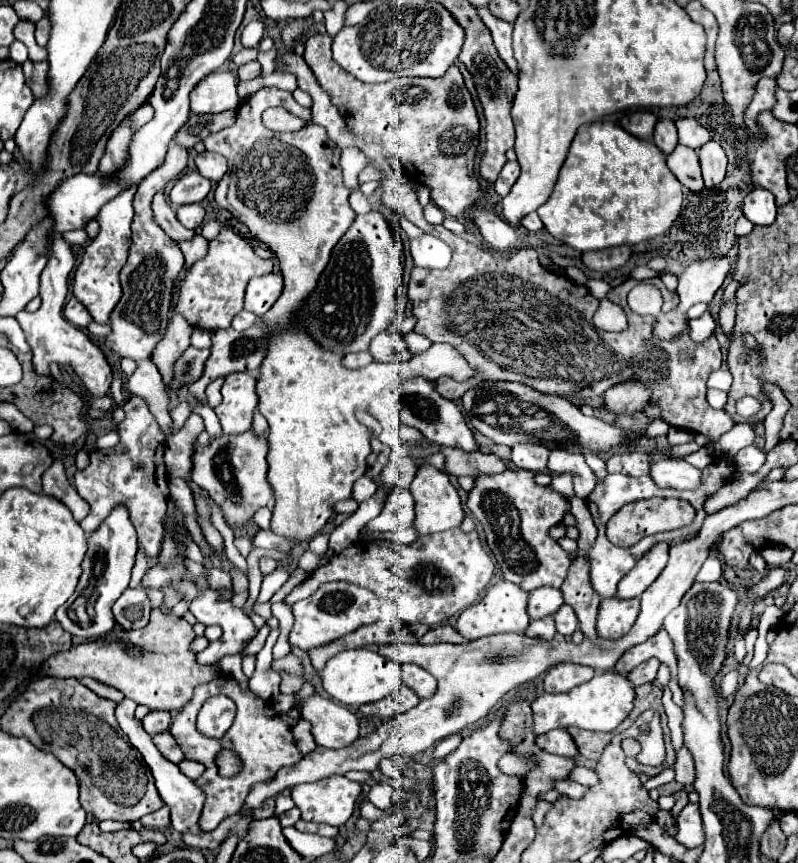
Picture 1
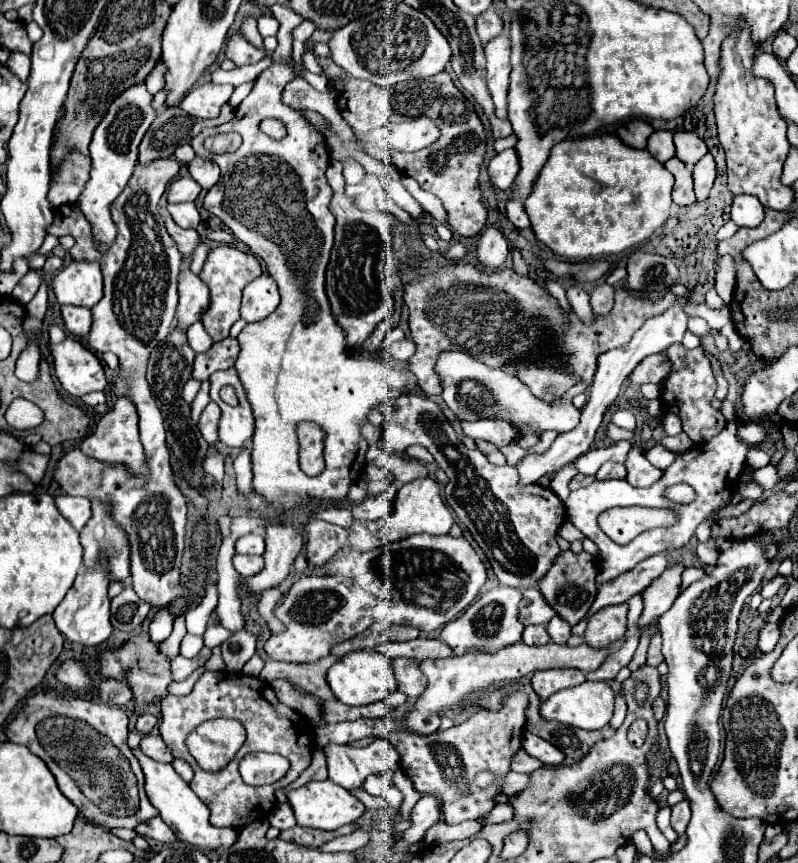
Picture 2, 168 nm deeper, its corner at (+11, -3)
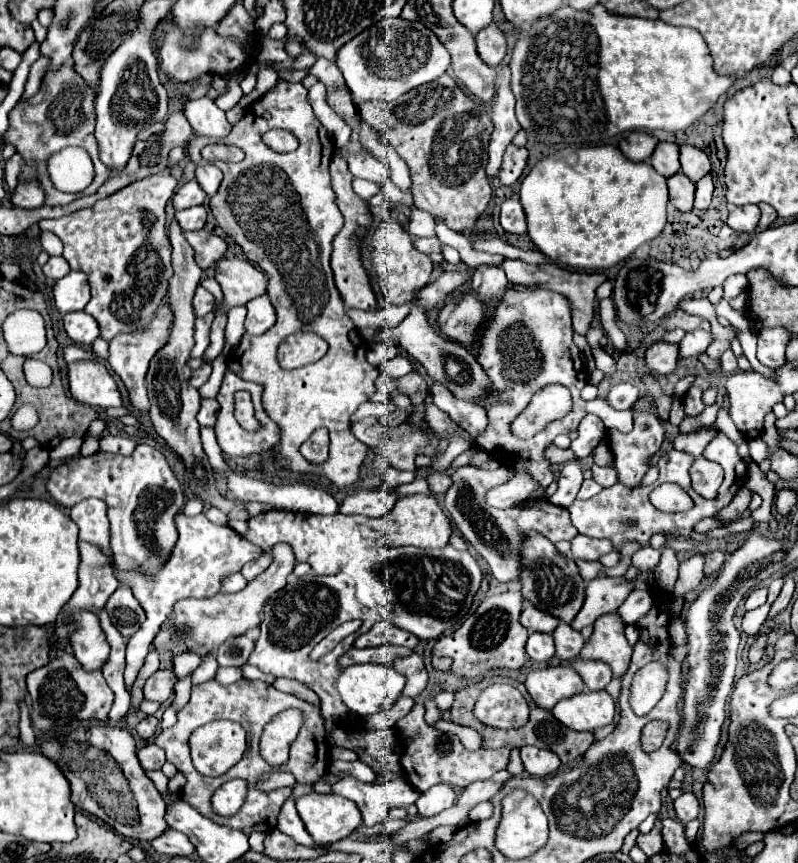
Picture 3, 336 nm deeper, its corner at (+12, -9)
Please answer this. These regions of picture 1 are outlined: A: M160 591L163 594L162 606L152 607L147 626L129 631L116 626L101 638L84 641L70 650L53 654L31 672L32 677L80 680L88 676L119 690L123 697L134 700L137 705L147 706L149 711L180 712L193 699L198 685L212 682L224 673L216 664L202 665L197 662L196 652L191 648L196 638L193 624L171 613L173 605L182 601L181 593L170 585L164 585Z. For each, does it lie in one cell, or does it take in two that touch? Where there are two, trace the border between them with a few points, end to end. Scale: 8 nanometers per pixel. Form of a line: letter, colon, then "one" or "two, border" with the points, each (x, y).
A: one

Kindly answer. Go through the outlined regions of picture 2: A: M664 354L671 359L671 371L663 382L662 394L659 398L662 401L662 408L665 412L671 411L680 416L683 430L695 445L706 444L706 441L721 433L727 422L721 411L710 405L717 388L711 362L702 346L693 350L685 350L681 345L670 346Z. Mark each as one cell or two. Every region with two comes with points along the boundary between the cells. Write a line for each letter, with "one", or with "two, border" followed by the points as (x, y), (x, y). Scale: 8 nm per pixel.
A: one

